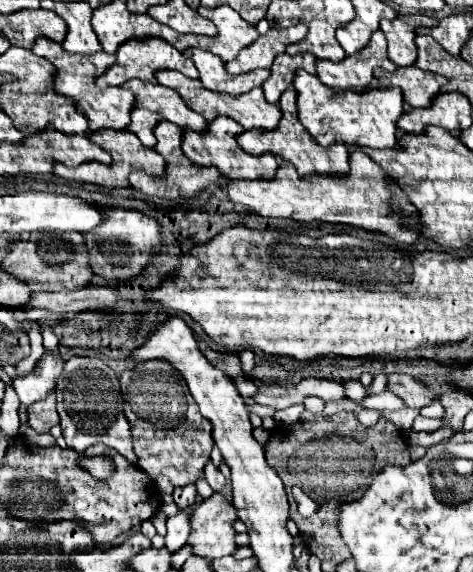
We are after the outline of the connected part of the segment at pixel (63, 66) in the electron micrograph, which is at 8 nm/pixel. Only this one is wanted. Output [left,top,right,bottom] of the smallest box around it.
[32,36,134,132]

